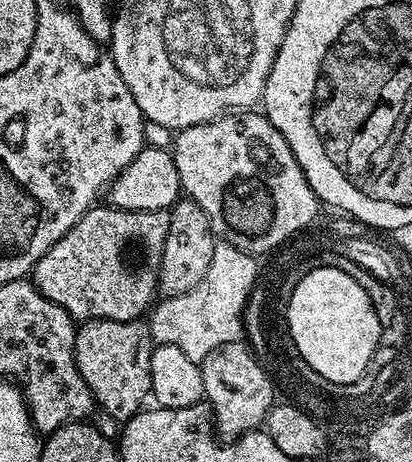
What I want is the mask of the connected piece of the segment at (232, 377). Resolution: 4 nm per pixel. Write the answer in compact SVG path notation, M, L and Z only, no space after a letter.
M238 341L217 347L199 365L205 389L204 401L213 409L216 433L222 439L232 440L256 431L275 404L275 382L248 345Z

